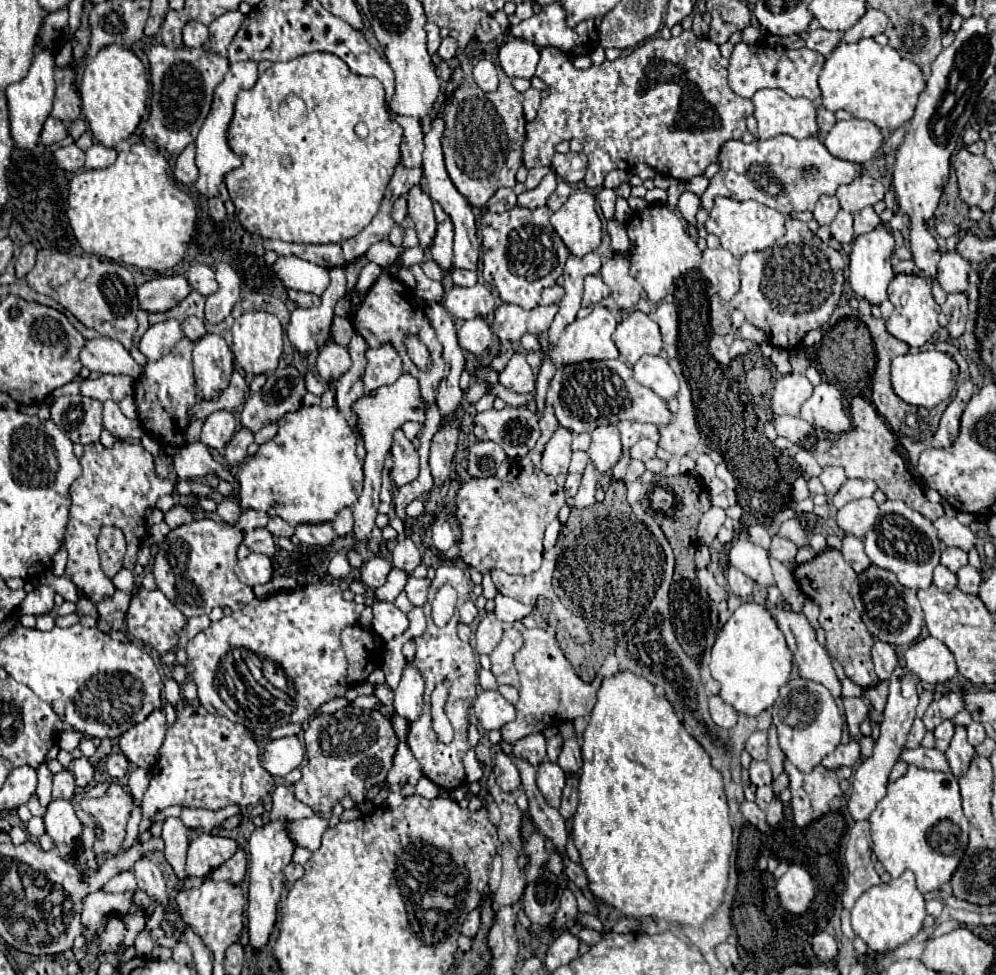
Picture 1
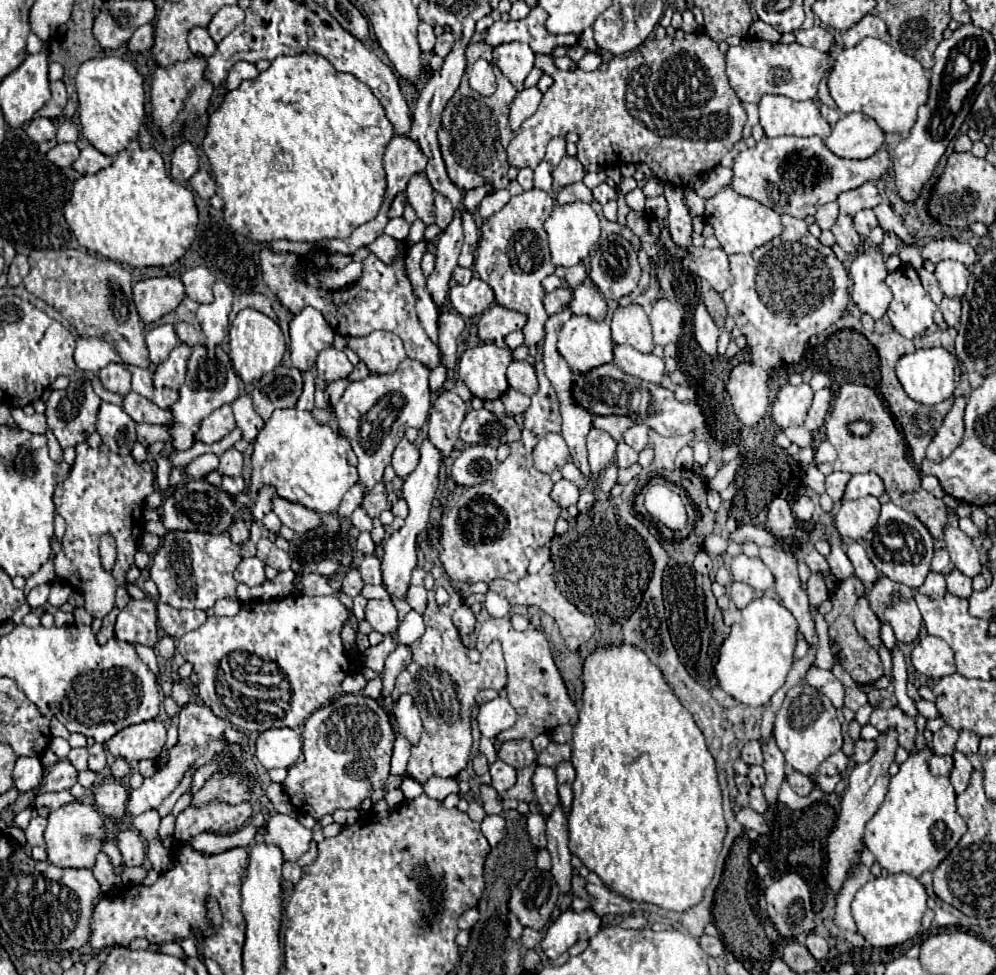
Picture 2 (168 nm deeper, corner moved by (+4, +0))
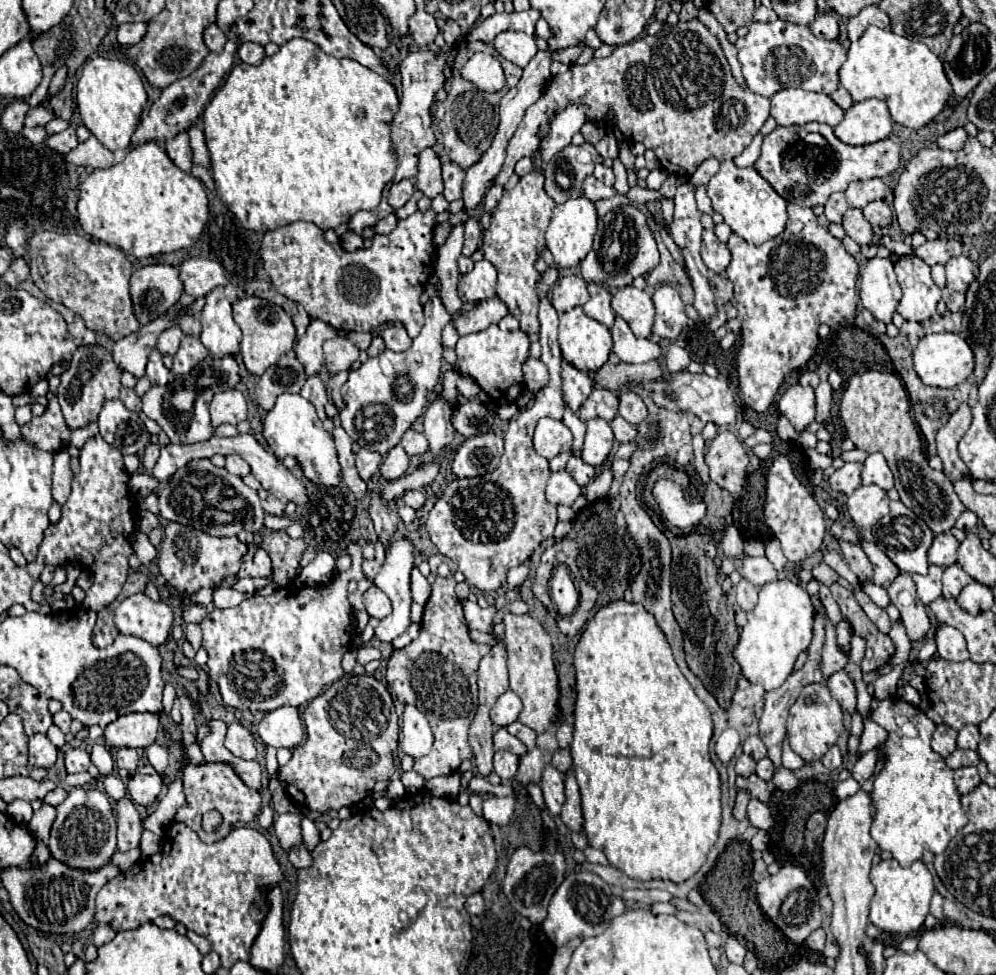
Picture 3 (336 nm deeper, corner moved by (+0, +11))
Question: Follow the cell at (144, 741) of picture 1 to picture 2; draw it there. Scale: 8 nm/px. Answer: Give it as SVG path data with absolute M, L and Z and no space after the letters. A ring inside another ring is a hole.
M148 720L142 724L120 730L106 742L112 756L120 756L126 762L156 760L166 744L166 728L160 720Z

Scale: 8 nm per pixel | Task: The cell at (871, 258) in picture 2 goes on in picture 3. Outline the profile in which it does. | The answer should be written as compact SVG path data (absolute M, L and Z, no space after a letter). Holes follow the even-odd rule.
M874 257L860 269L860 301L878 321L886 325L902 299L902 289L896 281L896 273L890 259Z

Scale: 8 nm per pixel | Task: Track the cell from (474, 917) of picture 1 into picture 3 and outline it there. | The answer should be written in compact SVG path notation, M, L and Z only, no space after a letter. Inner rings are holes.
M474 893L466 899L466 911L470 915L482 915L484 913L484 899L482 899L482 893Z

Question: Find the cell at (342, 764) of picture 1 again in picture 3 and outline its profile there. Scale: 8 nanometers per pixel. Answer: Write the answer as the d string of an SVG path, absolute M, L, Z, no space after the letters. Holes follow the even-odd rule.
M344 675L332 683L322 695L312 699L302 713L306 723L306 741L292 749L292 759L280 767L278 781L292 801L300 807L328 813L352 807L372 793L376 781L388 781L396 771L398 757L398 715L384 683L372 675Z

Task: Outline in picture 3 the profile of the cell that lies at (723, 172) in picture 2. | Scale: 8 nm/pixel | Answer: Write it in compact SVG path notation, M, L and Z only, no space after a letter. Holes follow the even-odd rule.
M760 132L756 137L754 137L754 141L752 141L752 145L742 153L742 157L740 157L740 165L744 165L744 167L752 167L754 163L756 163L756 159L760 157L760 145L763 142L763 135L760 135Z

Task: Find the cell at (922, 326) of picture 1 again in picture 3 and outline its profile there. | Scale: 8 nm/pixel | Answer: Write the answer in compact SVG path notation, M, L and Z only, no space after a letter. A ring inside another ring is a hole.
M910 255L900 257L894 269L904 293L898 313L906 321L928 321L936 313L940 301L940 289L930 277L930 267L920 257Z

